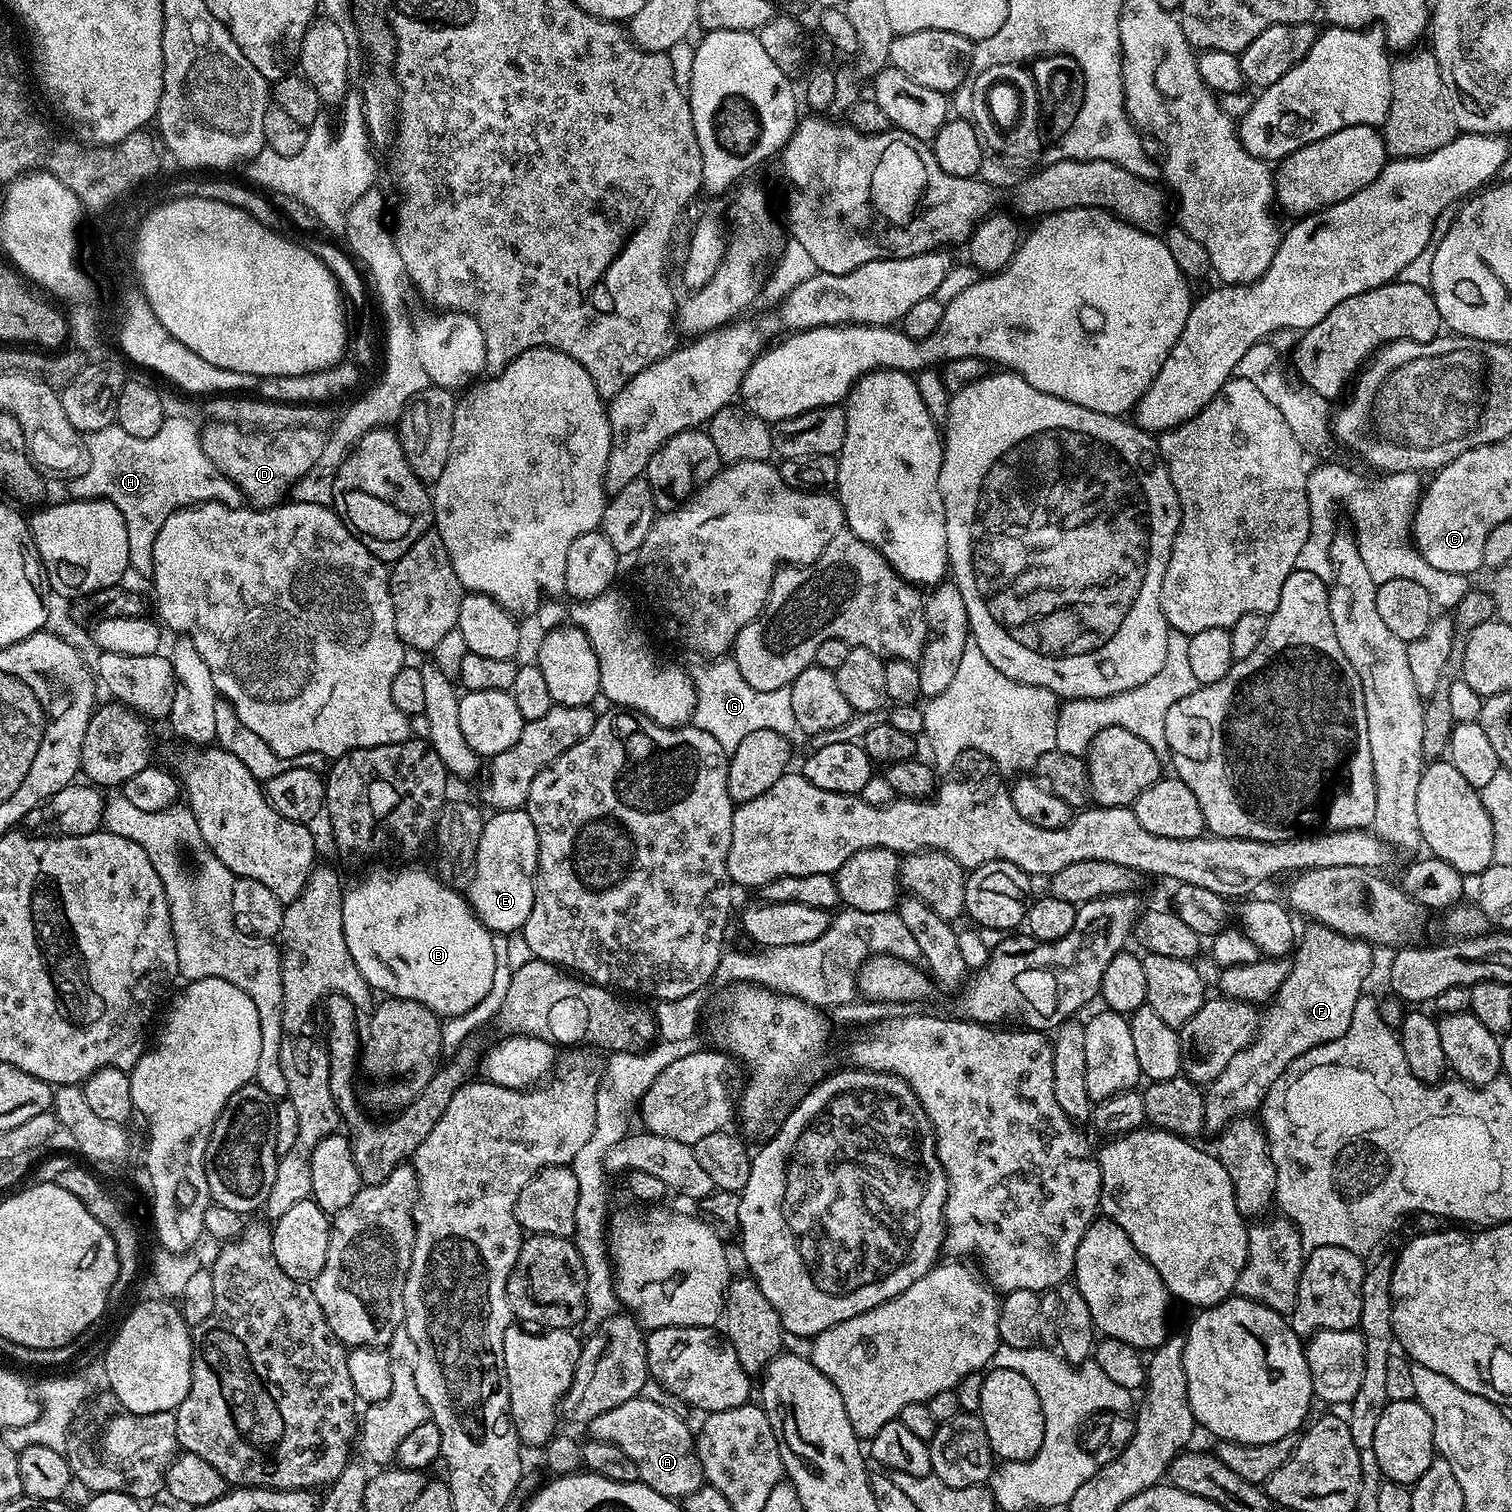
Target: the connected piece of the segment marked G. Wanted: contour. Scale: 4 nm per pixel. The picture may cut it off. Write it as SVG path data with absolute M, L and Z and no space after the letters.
M712 658L701 666L697 672L691 673L692 682L696 686L696 710L691 723L701 728L726 753L733 752L746 738L746 734L754 734L754 730L774 730L785 734L797 731L794 722L794 710L790 703L790 687L778 690L754 690L746 678L742 678L742 670L738 670L735 659Z

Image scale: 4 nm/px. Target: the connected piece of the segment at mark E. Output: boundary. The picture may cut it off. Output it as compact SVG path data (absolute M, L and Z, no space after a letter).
M510 808L493 811L491 815L484 821L482 838L474 845L476 865L466 889L466 899L489 932L519 933L534 906L538 834L527 810Z

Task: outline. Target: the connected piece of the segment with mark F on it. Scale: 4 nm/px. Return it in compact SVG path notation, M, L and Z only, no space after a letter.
M1312 922L1307 926L1309 928L1305 932L1303 929L1299 933L1298 943L1294 948L1296 960L1293 959L1290 963L1290 974L1286 974L1286 980L1267 1005L1268 1013L1263 1013L1260 1031L1247 1048L1238 1050L1238 1054L1234 1054L1234 1058L1226 1062L1226 1070L1222 1070L1220 1077L1207 1085L1204 1092L1204 1128L1212 1131L1212 1134L1219 1134L1229 1120L1234 1120L1241 1114L1255 1113L1263 1105L1268 1087L1287 1070L1290 1062L1319 1044L1329 1044L1332 1039L1340 1038L1350 1026L1355 1004L1365 991L1364 983L1372 972L1373 945L1366 940L1344 936L1324 924Z

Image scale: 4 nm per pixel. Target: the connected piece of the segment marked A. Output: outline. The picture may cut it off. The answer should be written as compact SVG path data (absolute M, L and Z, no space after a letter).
M635 1398L623 1402L620 1406L607 1410L604 1414L599 1414L586 1425L587 1435L593 1440L602 1442L614 1442L622 1454L628 1455L638 1466L640 1480L658 1490L658 1494L670 1496L673 1498L683 1498L699 1492L705 1487L704 1471L700 1465L700 1459L696 1453L696 1441L694 1439L693 1429L688 1429L684 1425L684 1420L680 1416L675 1416L664 1404L659 1404L656 1400L644 1400L645 1398Z

